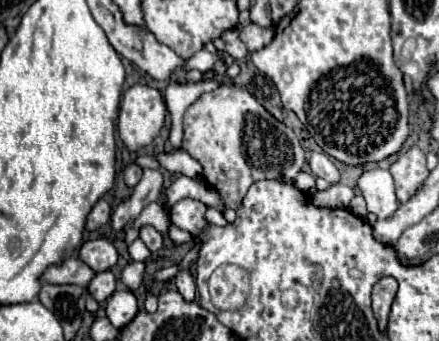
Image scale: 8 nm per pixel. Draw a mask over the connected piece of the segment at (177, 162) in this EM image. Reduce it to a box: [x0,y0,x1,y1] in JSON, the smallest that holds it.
[154,150,208,186]

